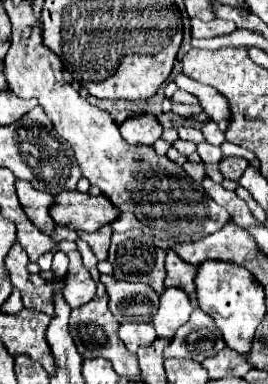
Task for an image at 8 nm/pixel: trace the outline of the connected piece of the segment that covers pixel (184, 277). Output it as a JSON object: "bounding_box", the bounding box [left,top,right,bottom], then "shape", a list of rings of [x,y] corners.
{"bounding_box":[165,250,195,294],"shape":[[[167,250],[167,260],[165,260],[165,268],[167,268],[167,278],[165,278],[165,288],[181,288],[187,294],[195,292],[195,268],[183,260],[179,260],[179,256],[173,250]]]}

